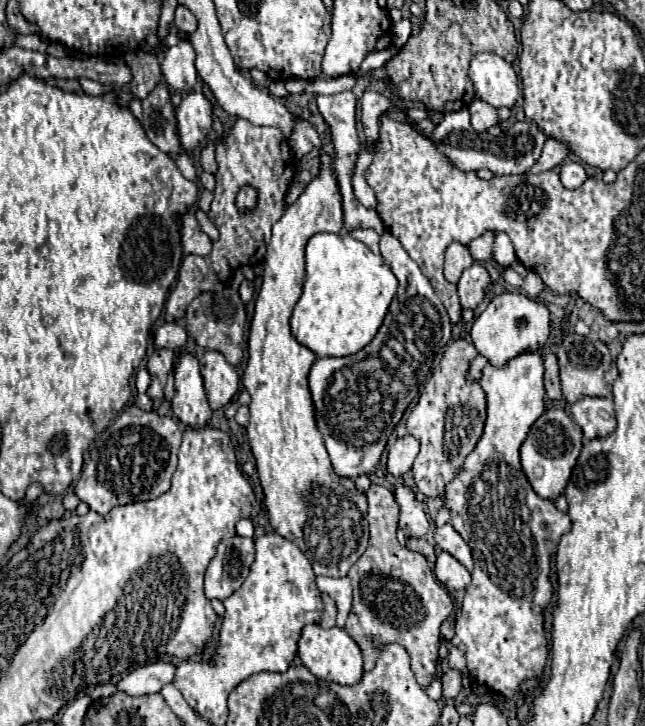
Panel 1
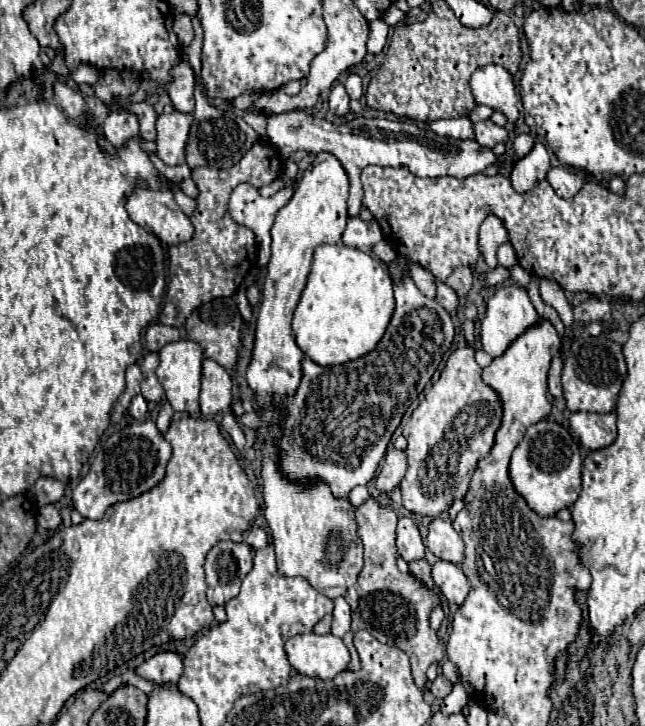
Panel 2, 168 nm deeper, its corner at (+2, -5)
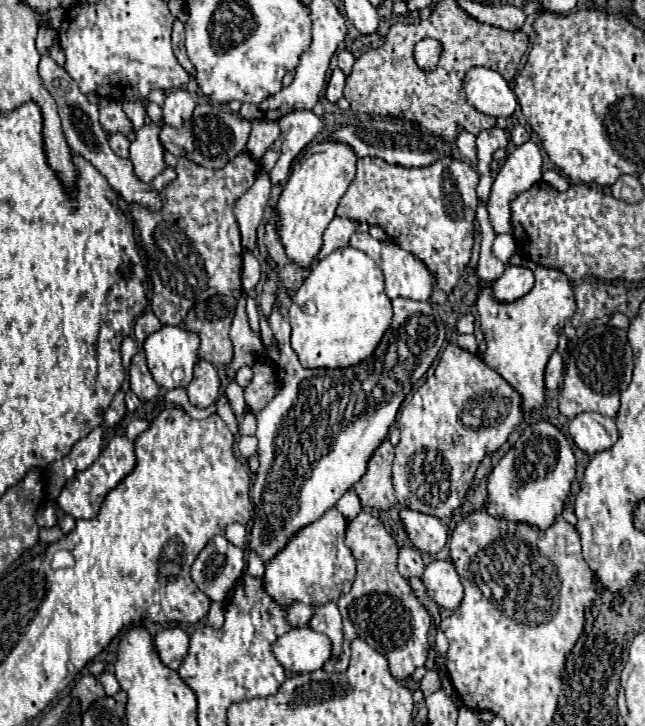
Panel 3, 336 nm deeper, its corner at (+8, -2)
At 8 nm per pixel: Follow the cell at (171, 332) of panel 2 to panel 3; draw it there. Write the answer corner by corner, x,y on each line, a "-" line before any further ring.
146,310
144,314
140,314
138,318
136,318
136,324
134,324
134,338
142,344
144,340
146,340
146,336
148,334
152,334
152,332
156,332
156,330
160,330
160,320
150,312
150,310

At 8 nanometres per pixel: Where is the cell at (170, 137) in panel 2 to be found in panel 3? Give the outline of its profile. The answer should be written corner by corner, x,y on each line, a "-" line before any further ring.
146,124
136,132
136,140
130,144
130,162
134,164
134,174
142,182
150,182
164,168
164,148
158,142
156,128
160,124

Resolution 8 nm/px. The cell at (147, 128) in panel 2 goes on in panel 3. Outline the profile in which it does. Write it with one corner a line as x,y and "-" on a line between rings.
108,98
100,100
100,124
108,134
132,132
132,124
124,114
122,104
116,100
108,100

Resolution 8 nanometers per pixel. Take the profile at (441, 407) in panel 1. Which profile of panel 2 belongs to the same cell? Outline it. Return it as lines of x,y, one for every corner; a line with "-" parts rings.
468,345
456,349
448,357
440,373
440,379
430,387
430,391
426,391
424,401
420,401
420,405
414,409
412,417
404,425
402,435
408,439
408,447
406,447
408,471
400,483
400,489
402,489
404,507
416,515
438,517
440,513
448,511
454,499
462,499
478,459
488,455
490,447
494,445
494,433
502,419
502,403
498,395
494,395
494,391
486,387
486,383
482,383
480,373
482,369
474,361
474,349

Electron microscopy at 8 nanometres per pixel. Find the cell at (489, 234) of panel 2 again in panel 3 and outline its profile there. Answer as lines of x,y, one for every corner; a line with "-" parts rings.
490,128
490,130
484,130
478,138
476,138
476,144
478,144
478,174
480,174
480,184
478,184
478,196
482,200
488,200
490,196
490,162
492,162
492,154
498,150
498,148
506,148
508,144
508,138
506,138
506,132
500,130
500,128

